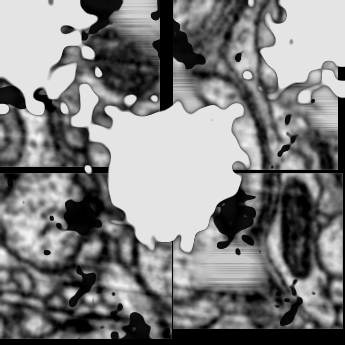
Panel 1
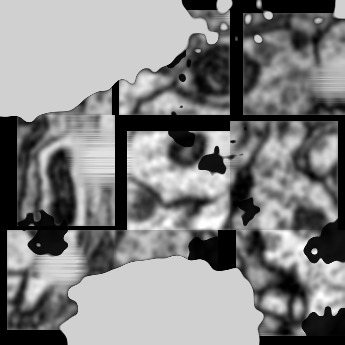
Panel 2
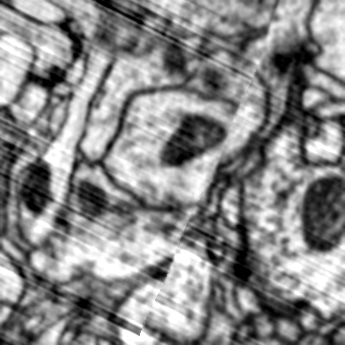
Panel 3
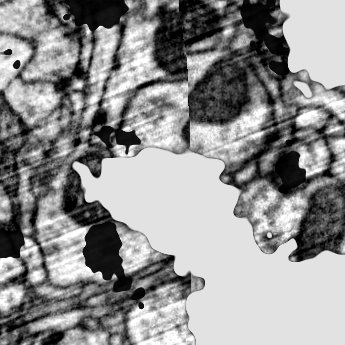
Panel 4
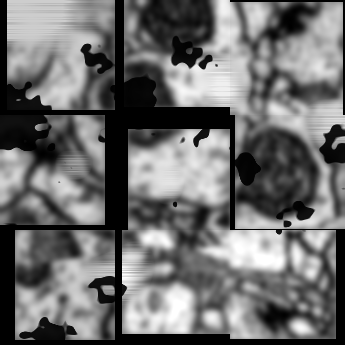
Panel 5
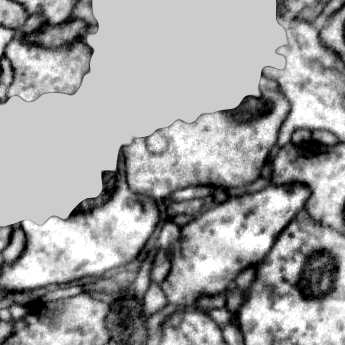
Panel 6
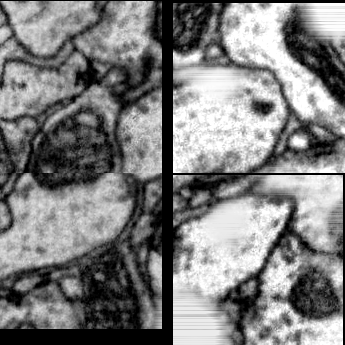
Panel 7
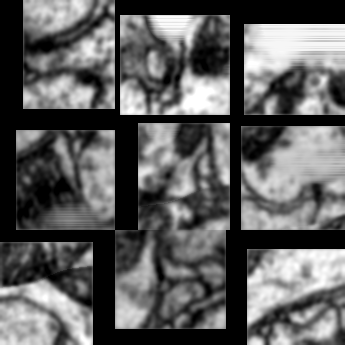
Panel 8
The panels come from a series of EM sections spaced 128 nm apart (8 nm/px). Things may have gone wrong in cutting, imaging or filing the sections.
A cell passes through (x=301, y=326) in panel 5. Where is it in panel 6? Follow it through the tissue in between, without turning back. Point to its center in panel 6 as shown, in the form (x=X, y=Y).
(x=3, y=330)

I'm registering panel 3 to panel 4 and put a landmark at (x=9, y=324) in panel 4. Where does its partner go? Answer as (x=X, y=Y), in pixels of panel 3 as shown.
(x=3, y=330)

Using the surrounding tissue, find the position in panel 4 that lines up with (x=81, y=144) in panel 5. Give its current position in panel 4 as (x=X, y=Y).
(x=267, y=137)

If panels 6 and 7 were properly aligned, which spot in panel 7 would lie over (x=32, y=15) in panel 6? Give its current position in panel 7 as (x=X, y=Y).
(x=21, y=15)

